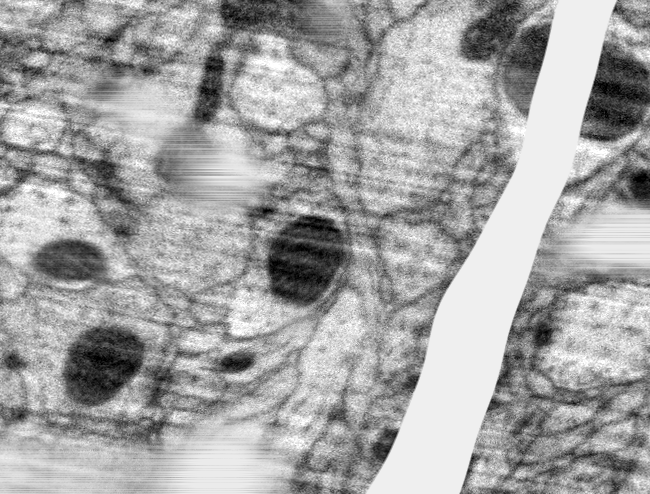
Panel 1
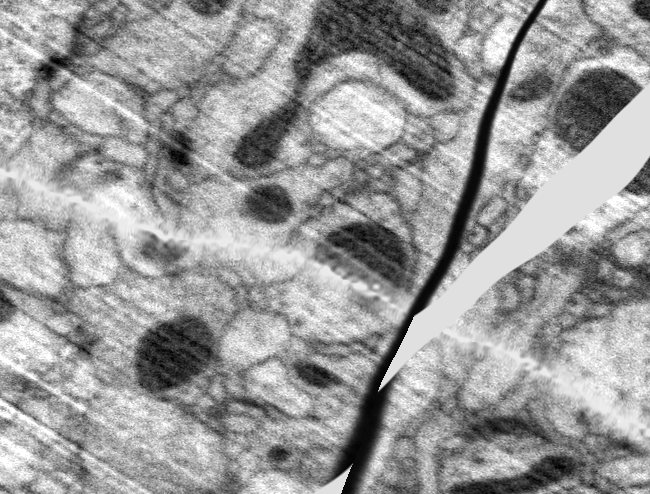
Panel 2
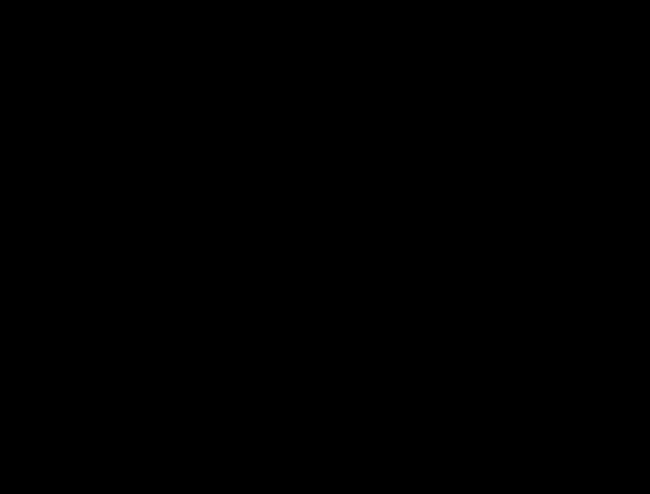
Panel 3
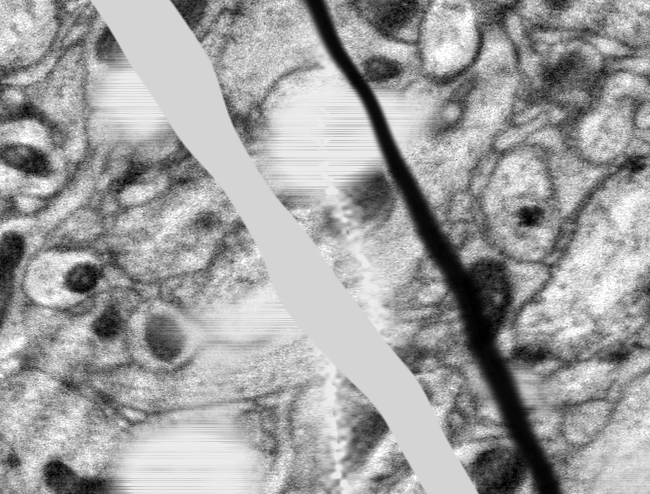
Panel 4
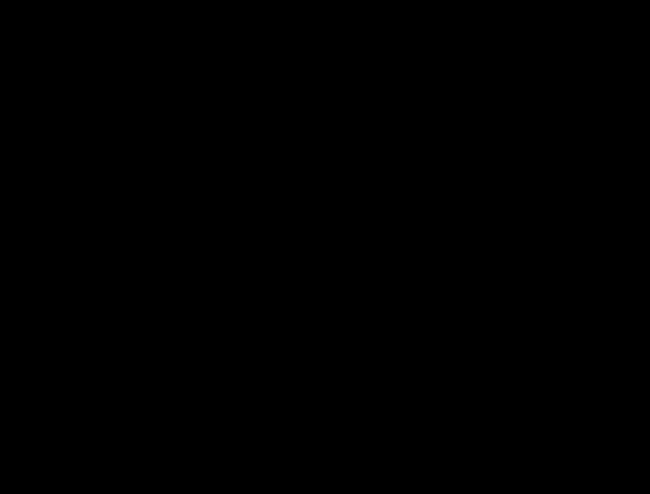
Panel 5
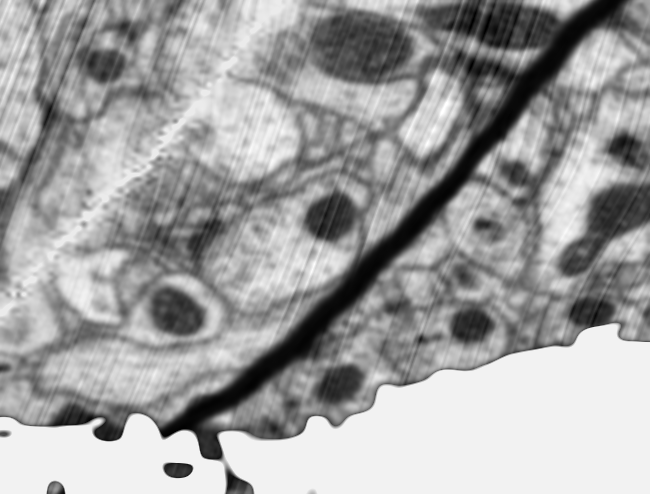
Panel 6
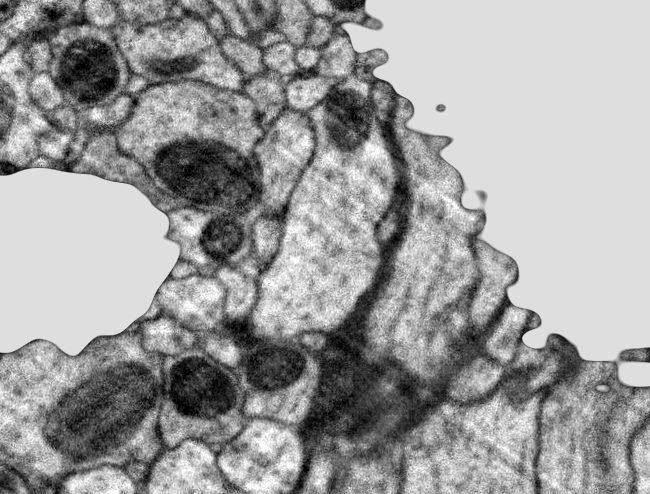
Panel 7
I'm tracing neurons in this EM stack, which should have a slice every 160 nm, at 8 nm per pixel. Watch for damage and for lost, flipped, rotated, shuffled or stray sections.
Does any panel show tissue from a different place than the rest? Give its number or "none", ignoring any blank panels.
7

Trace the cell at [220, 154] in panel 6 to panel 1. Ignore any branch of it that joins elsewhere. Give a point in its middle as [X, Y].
[274, 91]

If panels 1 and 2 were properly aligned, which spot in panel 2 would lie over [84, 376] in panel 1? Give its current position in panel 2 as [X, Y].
[146, 363]

